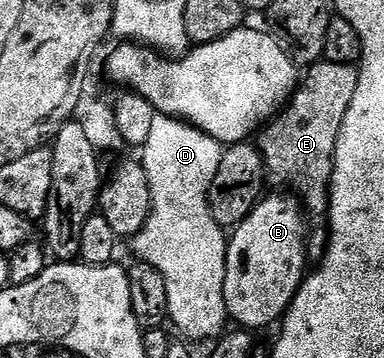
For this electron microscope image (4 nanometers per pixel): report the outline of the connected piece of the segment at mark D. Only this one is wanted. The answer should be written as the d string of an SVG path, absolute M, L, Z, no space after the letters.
M156 114L150 129L150 136L142 147L144 154L143 179L146 181L146 195L150 201L148 218L139 232L131 241L132 248L137 252L143 263L158 270L165 280L167 319L189 341L208 340L219 337L225 331L224 320L229 319L224 301L224 283L226 282L226 254L228 241L225 229L214 222L212 211L208 208L208 191L214 182L214 174L218 174L220 159L224 148L217 140L193 128L182 120L171 116Z

